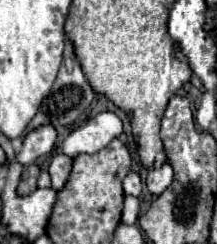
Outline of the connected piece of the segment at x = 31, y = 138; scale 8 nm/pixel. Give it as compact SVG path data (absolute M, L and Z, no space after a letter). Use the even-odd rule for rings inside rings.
M42 125L26 135L22 149L16 155L16 161L26 167L34 163L38 157L48 155L54 149L54 143L56 143L56 129L52 125Z

